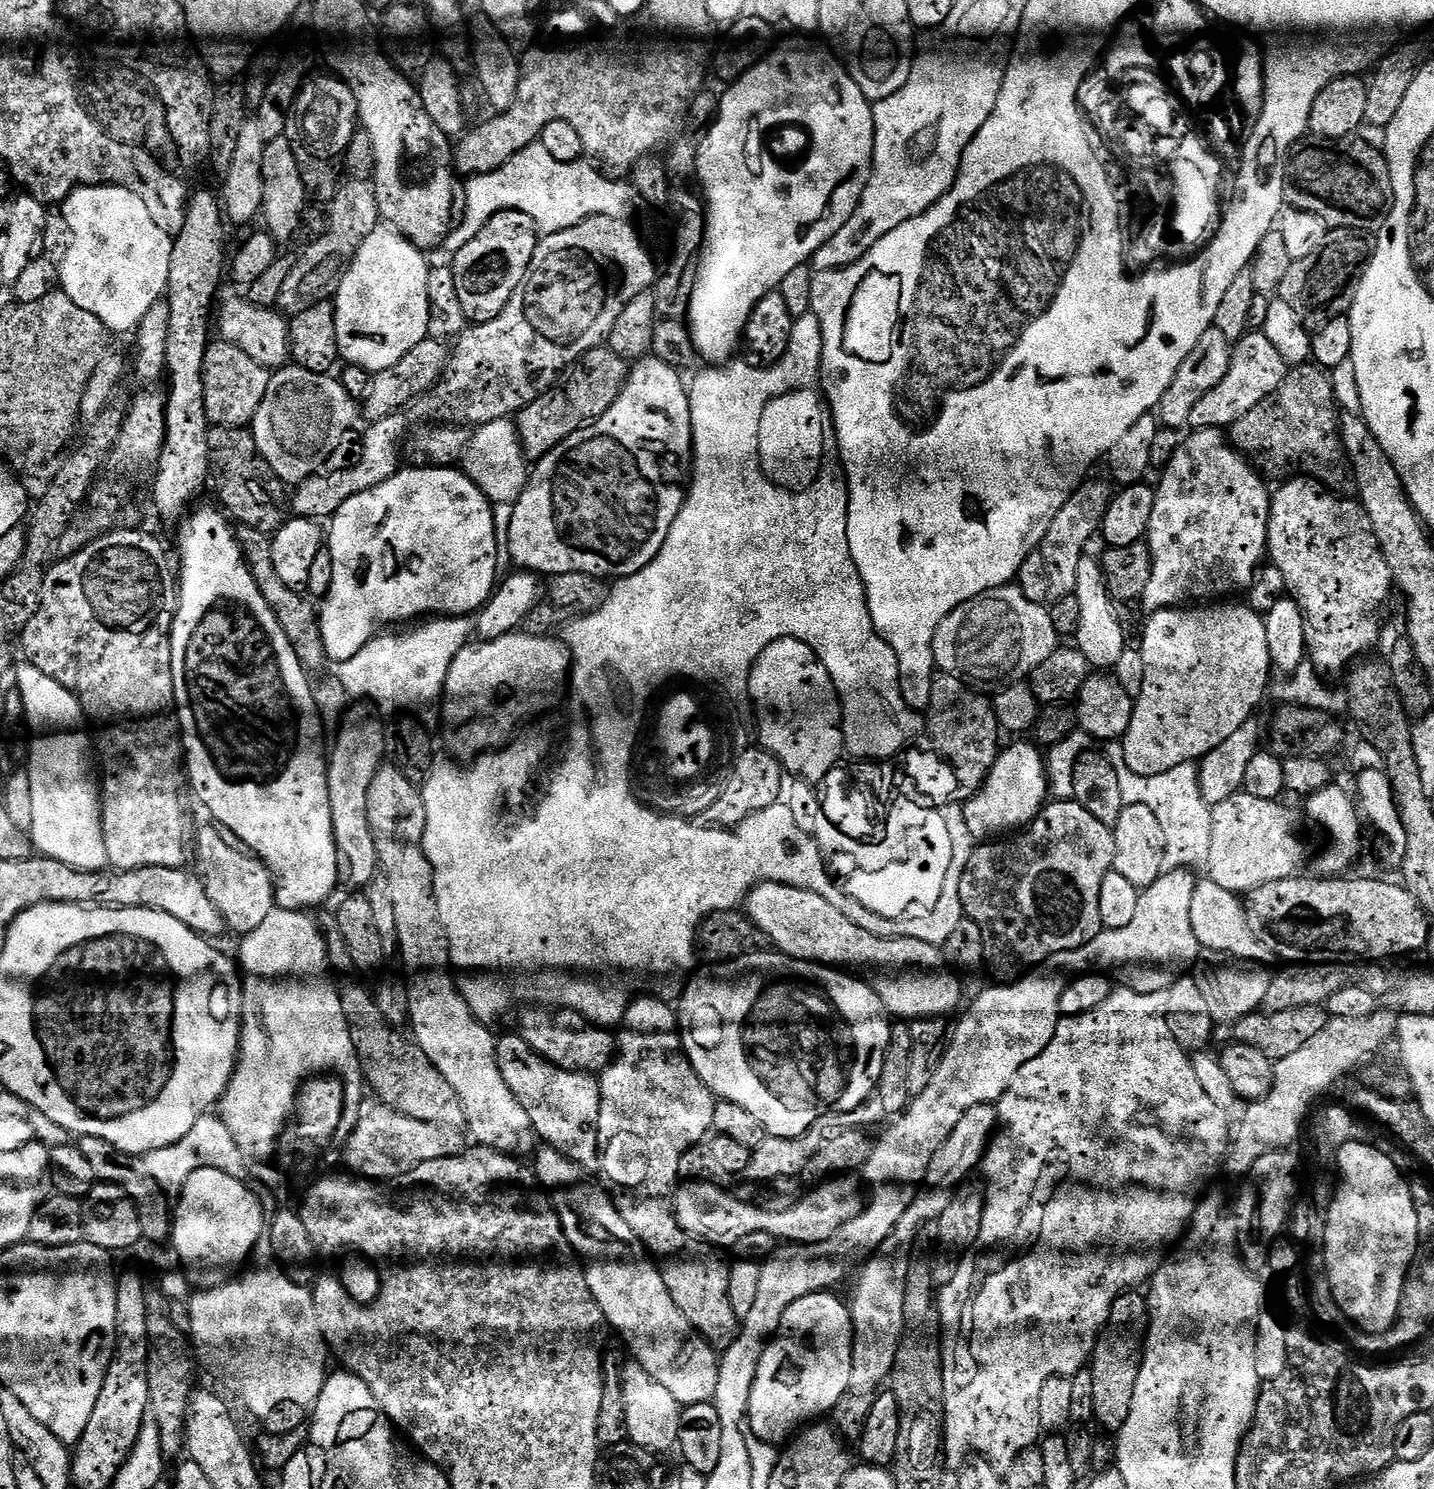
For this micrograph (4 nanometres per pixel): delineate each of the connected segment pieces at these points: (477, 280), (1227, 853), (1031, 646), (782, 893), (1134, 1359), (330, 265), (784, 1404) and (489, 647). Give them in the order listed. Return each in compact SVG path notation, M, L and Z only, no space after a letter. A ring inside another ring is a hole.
M510 210L494 214L466 246L455 249L456 257L450 261L454 290L458 290L458 302L462 302L462 310L472 324L485 324L502 314L534 258L537 243L538 233L532 219L518 210Z
M1243 790L1226 802L1211 805L1212 837L1206 857L1207 879L1218 882L1222 890L1247 894L1266 882L1290 878L1301 871L1308 848L1300 837L1296 812L1280 800L1254 798Z
M1015 583L1004 584L1001 588L991 588L982 594L978 594L974 598L970 598L966 602L962 602L953 610L946 618L942 618L942 622L938 626L938 630L934 634L934 662L939 671L957 675L965 681L971 682L976 686L984 686L980 684L996 684L995 686L1003 686L1005 684L1014 684L1023 681L1025 678L1031 677L1032 672L1038 666L1042 666L1042 662L1046 662L1046 658L1050 658L1050 654L1054 654L1054 650L1058 646L1058 633L1056 624L1052 621L1052 613L1045 605L1030 602L1030 598L1026 598L1026 594L1022 594L1022 590L1016 587Z
M759 883L747 894L746 914L769 941L773 940L777 944L773 945L785 956L791 956L794 960L835 966L840 970L864 968L863 975L867 983L871 984L878 994L878 998L884 1004L885 1013L893 1017L896 1015L896 1018L911 1022L919 1020L921 1016L948 1016L960 1004L961 977L949 967L943 951L937 945L910 937L878 937L870 934L868 930L862 929L846 918L846 914L842 914L837 907L832 906L818 893L790 885Z
M1139 1291L1121 1293L1113 1302L1109 1318L1097 1338L1090 1359L1094 1380L1095 1423L1100 1423L1108 1434L1118 1434L1130 1418L1130 1405L1136 1397L1138 1374L1144 1361L1144 1346L1148 1342L1148 1302Z
M345 179L336 189L336 196L330 201L326 215L326 230L301 251L304 253L300 257L297 255L293 259L290 275L282 285L279 307L289 317L297 316L302 310L310 310L310 306L318 306L318 302L335 297L344 271L351 266L366 234L370 234L370 230L374 230L381 223L376 189L366 180Z
M831 1291L815 1292L806 1298L798 1298L798 1302L794 1302L794 1306L790 1306L786 1310L786 1314L782 1318L782 1326L776 1331L772 1341L768 1344L768 1348L762 1354L762 1362L758 1362L758 1374L754 1378L754 1390L750 1390L750 1406L748 1407L748 1418L746 1421L747 1431L755 1439L767 1444L783 1445L785 1442L791 1441L805 1426L827 1417L831 1413L833 1406L844 1396L849 1395L850 1370L852 1369L852 1314L849 1305L845 1301L843 1304L838 1297L832 1295L836 1294Z
M517 630L511 632L510 634L506 634L502 638L494 638L493 640L469 643L468 647L463 648L463 650L460 651L460 653L454 658L454 662L450 666L448 677L444 683L444 694L442 697L442 708L444 704L444 740L446 743L448 743L449 750L453 752L451 755L455 757L457 761L468 762L489 750L499 749L501 745L503 745L505 741L507 741L509 737L511 737L513 733L515 733L517 729L519 729L521 725L523 725L525 721L529 719L527 716L530 715L531 712L538 711L539 708L547 702L548 695L550 695L551 692L558 691L559 688L563 686L563 684L565 687L566 681L569 679L571 671L572 651L570 651L568 645L564 643L563 639L553 638L551 635L531 636L529 632Z

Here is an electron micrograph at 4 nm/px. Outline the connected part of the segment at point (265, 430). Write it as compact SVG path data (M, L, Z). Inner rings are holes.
M285 366L275 369L269 378L262 406L254 414L250 431L262 458L274 470L274 474L285 485L299 486L311 476L317 475L320 468L332 456L332 451L344 440L344 435L351 430L358 420L358 404L344 388L335 375L311 372L299 366Z

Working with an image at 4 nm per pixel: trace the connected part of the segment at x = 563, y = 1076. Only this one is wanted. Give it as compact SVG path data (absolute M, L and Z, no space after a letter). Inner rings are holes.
M518 1034L500 1036L496 1042L496 1061L498 1070L502 1070L502 1078L506 1078L506 1086L510 1086L510 1094L522 1102L522 1110L530 1114L532 1131L547 1147L558 1150L568 1160L572 1160L579 1168L596 1170L600 1167L602 1145L598 1134L598 1114L600 1113L600 1081L595 1075L586 1072L571 1072L559 1068L542 1058Z

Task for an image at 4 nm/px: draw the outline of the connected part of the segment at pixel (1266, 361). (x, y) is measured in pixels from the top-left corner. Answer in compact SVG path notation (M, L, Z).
M1249 330L1232 344L1232 357L1230 358L1230 370L1226 370L1226 378L1205 394L1200 401L1190 410L1187 427L1195 430L1197 428L1219 428L1221 430L1231 429L1242 414L1250 414L1258 402L1262 402L1278 386L1282 386L1284 375L1290 371L1290 366L1278 354L1278 346L1270 342L1263 330Z

